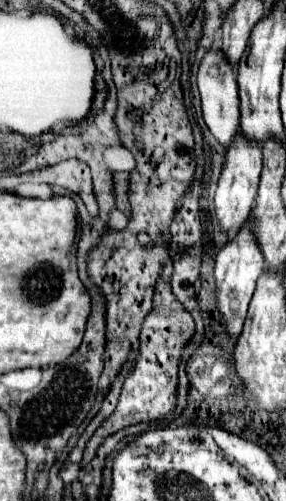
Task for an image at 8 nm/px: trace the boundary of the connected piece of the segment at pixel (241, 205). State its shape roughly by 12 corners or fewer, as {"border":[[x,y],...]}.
{"border":[[237,134],[215,192],[221,232],[249,220],[261,152]]}

